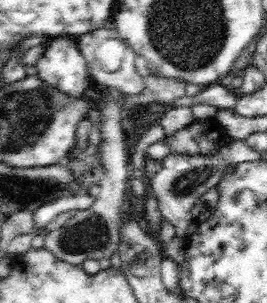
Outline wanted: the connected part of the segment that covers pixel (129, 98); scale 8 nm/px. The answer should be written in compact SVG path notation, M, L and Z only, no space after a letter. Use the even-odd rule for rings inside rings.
M136 54L135 68L137 73L143 77L145 87L138 95L126 95L124 98L126 106L130 108L133 103L147 105L151 102L163 104L186 94L187 82L183 82L179 78L161 78L160 76L151 75L147 66L148 61L146 58Z

